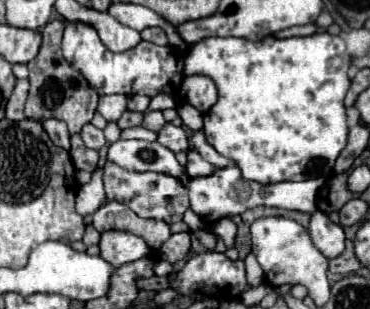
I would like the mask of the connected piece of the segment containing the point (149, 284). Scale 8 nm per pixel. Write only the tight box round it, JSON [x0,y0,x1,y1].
[137,276,169,292]

